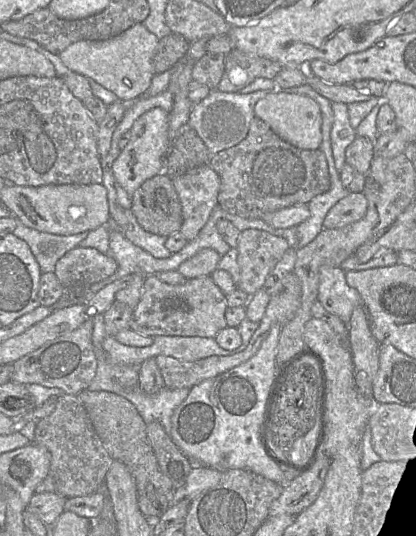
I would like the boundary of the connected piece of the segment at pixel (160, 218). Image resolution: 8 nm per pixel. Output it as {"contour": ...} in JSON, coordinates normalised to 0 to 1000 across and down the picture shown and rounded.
{"contour":[[[387,321],[351,336],[315,366],[315,396],[353,433],[404,442],[430,433],[438,386],[413,332]]]}

